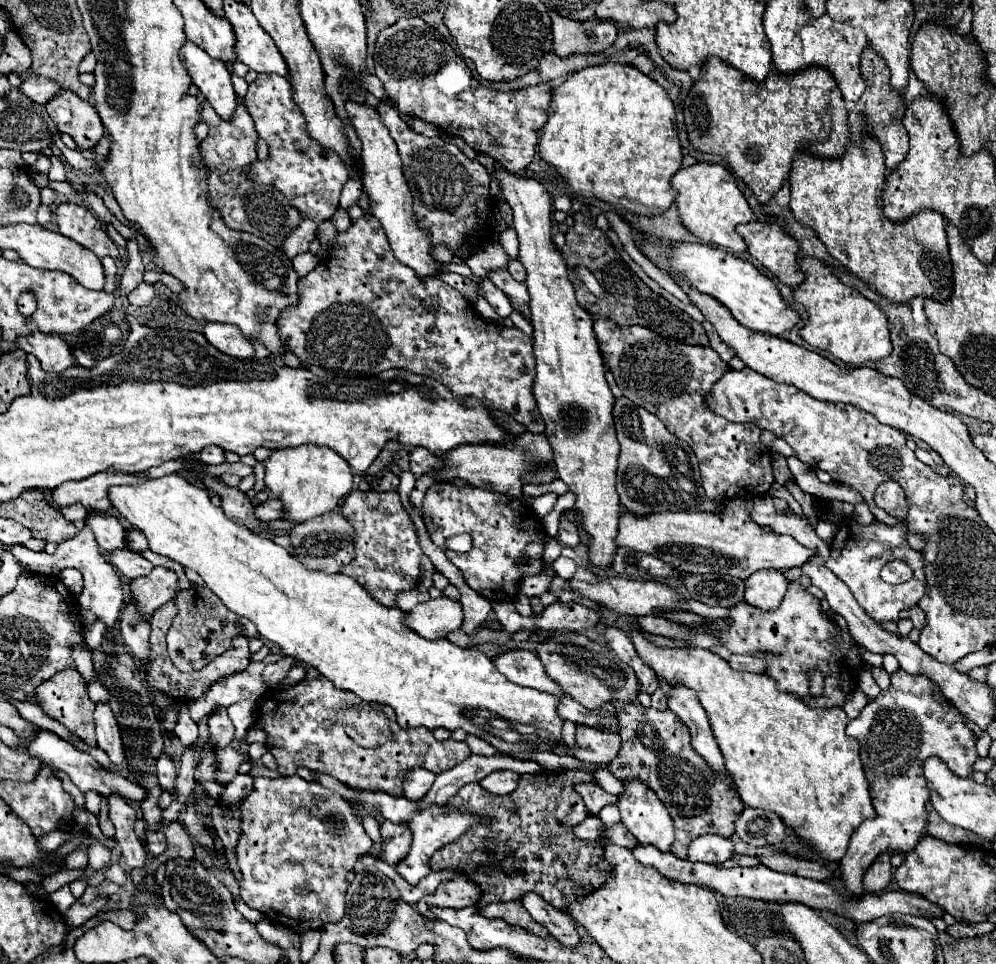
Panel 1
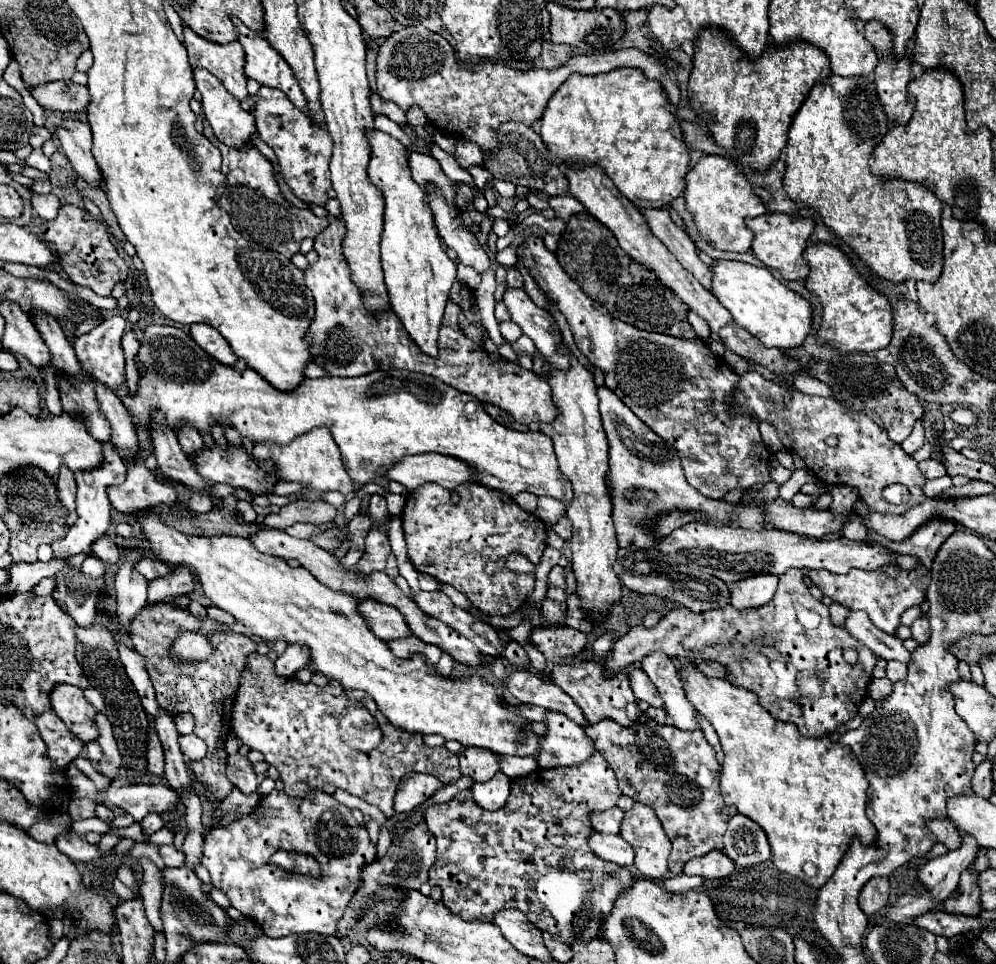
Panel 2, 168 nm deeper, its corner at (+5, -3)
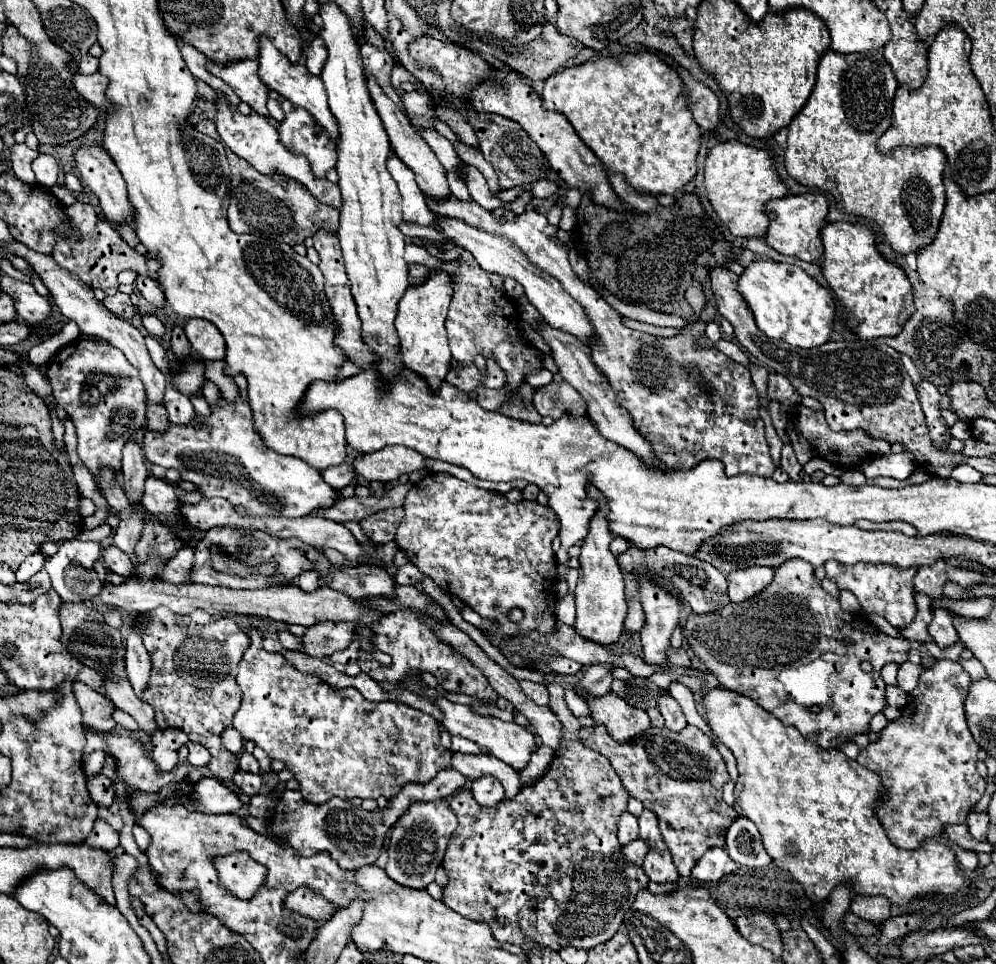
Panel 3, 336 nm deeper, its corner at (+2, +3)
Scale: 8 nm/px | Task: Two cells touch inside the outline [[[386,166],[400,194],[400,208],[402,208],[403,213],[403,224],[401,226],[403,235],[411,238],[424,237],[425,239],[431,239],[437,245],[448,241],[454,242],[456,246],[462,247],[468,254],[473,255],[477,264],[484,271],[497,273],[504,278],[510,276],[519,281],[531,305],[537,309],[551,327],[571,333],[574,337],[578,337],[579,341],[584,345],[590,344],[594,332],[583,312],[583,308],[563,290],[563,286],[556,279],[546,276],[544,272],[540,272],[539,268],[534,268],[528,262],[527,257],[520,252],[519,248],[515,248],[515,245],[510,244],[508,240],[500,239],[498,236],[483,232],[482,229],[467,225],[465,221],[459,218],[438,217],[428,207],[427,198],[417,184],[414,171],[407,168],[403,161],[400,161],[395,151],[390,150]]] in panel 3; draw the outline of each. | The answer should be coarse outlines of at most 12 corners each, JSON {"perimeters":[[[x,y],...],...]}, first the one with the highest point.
{"perimeters":[[[392,150],[386,166],[400,194],[403,223],[442,232],[414,171]],[[439,218],[442,232],[403,223],[406,237],[448,241],[484,271],[519,281],[551,327],[584,345],[594,332],[581,305],[519,248]]]}

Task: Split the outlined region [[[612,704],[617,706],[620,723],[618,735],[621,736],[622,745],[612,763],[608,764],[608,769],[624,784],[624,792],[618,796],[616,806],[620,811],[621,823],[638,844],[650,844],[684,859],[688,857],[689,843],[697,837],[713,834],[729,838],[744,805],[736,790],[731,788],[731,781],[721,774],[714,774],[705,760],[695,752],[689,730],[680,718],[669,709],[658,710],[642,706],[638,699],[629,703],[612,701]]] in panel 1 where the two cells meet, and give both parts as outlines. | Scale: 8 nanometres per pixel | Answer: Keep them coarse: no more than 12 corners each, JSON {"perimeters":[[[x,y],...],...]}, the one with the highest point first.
{"perimeters":[[[617,706],[608,769],[652,788],[674,823],[670,852],[729,838],[744,805],[669,709]],[[641,779],[622,780],[621,823],[638,844],[663,852],[674,823]]]}

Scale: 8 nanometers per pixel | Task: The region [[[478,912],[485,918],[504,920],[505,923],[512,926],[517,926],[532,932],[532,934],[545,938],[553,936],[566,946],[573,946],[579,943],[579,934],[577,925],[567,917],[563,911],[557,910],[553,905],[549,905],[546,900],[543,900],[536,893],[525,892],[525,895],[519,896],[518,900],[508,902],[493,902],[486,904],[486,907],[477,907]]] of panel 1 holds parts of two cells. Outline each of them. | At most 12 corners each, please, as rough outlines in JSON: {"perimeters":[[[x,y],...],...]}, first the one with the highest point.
{"perimeters":[[[531,891],[519,896],[532,918],[566,946],[579,943],[578,926]],[[520,899],[477,907],[485,918],[499,918],[540,936],[547,928],[532,918]]]}

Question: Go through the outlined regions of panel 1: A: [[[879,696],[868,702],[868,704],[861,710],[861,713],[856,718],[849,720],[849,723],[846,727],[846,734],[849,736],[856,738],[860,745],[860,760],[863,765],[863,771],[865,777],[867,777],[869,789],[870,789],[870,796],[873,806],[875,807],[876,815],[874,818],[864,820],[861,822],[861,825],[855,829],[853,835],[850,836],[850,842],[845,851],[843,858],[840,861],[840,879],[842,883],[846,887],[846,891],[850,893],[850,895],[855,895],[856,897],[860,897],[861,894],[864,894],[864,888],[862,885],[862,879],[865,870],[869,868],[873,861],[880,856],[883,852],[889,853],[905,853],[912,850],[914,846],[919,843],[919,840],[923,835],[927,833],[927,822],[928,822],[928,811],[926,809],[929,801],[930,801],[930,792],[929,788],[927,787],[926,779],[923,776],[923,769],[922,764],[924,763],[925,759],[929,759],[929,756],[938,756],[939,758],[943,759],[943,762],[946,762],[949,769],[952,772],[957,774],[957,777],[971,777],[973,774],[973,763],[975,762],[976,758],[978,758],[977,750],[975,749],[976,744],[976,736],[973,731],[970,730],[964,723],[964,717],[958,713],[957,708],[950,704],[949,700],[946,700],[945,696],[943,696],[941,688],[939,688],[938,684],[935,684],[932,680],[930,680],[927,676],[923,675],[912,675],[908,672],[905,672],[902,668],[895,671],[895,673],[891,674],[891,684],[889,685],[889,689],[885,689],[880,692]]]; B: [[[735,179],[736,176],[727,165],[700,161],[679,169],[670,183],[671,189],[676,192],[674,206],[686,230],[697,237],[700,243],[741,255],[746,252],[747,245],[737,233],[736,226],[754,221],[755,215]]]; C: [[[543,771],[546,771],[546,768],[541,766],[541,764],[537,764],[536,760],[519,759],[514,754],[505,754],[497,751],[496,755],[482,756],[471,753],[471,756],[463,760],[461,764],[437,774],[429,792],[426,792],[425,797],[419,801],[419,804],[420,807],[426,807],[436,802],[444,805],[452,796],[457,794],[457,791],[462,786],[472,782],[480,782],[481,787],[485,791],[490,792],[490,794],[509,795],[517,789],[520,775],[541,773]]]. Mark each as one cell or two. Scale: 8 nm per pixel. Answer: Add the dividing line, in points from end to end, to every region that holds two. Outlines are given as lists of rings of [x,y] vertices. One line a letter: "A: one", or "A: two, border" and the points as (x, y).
A: one
B: one
C: two, border (519, 775), (516, 771), (509, 769), (497, 769), (485, 775), (479, 781)

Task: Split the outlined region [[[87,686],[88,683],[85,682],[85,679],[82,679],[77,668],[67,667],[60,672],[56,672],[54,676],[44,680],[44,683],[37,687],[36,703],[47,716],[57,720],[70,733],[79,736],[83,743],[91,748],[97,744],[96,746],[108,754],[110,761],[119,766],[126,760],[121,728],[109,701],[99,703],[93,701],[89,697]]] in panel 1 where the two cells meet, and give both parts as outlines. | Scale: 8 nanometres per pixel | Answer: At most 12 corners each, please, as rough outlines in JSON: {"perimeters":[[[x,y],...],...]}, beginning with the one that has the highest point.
{"perimeters":[[[67,667],[36,689],[36,703],[53,720],[96,744],[88,683]],[[109,701],[96,703],[96,746],[117,766],[123,735]]]}

